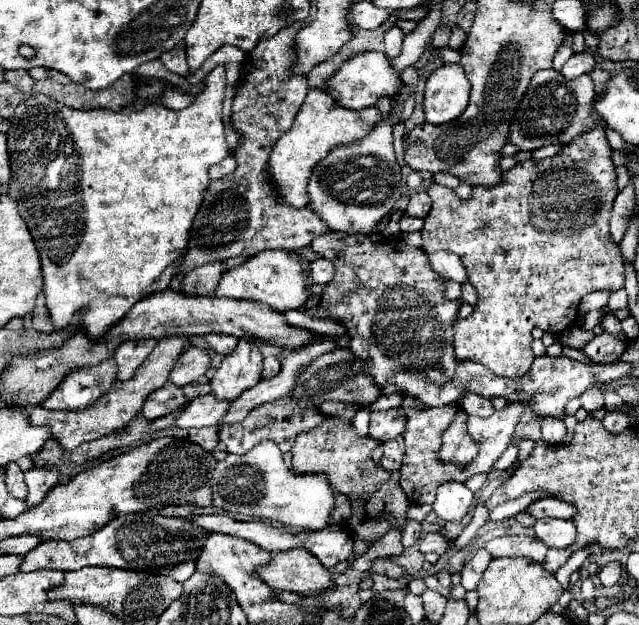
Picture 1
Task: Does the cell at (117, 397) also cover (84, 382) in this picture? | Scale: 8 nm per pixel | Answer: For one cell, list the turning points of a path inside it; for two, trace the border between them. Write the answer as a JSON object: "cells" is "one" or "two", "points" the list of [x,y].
{"cells":"two","points":[[41,405],[42,408],[50,410],[83,410],[94,404],[106,392],[109,392],[117,379]]}

